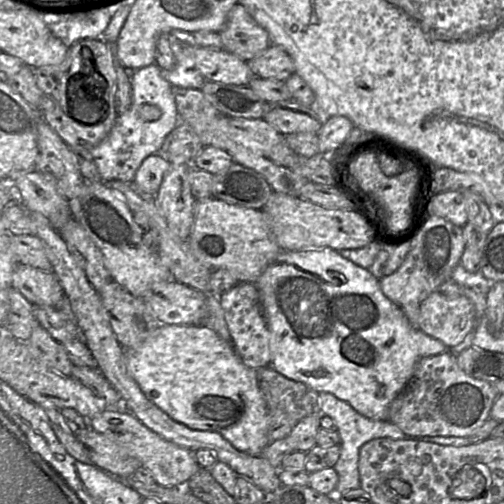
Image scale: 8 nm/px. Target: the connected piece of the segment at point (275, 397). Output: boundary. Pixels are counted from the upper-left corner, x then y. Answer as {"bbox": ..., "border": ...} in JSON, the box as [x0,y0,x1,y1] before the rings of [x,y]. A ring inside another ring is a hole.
{"bbox":[258,365,321,443],"border":[[[271,365],[258,370],[258,383],[261,393],[267,405],[268,419],[268,440],[269,443],[286,438],[293,427],[303,418],[321,414],[318,404],[319,393],[301,382],[286,378],[275,371]]]}

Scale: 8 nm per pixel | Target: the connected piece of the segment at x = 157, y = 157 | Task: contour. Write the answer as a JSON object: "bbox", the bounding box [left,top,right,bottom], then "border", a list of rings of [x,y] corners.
{"bbox":[134,153,171,196],"border":[[[159,153],[148,156],[137,170],[134,183],[145,194],[155,196],[171,163]]]}

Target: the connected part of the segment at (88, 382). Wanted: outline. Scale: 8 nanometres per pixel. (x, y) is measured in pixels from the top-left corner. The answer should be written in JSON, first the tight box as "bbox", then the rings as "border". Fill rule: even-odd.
{"bbox":[71,365,125,410],"border":[[[72,365],[71,376],[89,388],[96,396],[105,400],[107,410],[125,410],[118,392],[105,379],[98,368]]]}

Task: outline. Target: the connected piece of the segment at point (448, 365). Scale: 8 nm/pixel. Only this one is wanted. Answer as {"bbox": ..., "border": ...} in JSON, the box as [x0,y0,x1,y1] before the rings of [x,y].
{"bbox":[389,351,498,438],"border":[[[450,351],[421,359],[404,389],[393,400],[389,418],[409,438],[469,437],[489,418],[498,392],[493,383],[467,375]]]}

